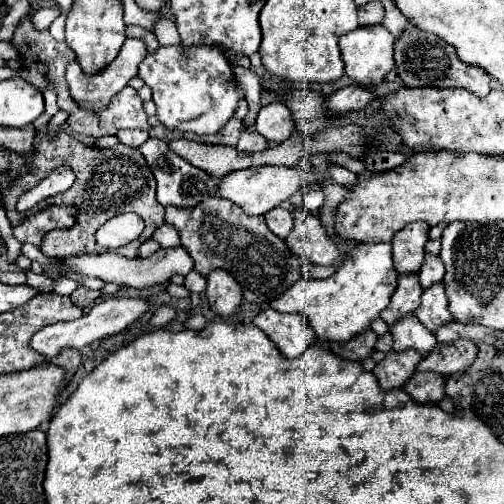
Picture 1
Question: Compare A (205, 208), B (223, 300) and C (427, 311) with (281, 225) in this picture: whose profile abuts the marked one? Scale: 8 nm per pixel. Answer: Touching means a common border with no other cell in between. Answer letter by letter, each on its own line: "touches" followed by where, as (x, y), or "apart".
A: touches (271, 230)
B: apart
C: apart

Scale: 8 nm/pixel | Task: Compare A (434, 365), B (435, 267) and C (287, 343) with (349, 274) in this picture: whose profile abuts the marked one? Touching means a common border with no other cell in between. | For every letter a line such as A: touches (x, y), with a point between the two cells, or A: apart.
A: apart
B: apart
C: touches (297, 312)

